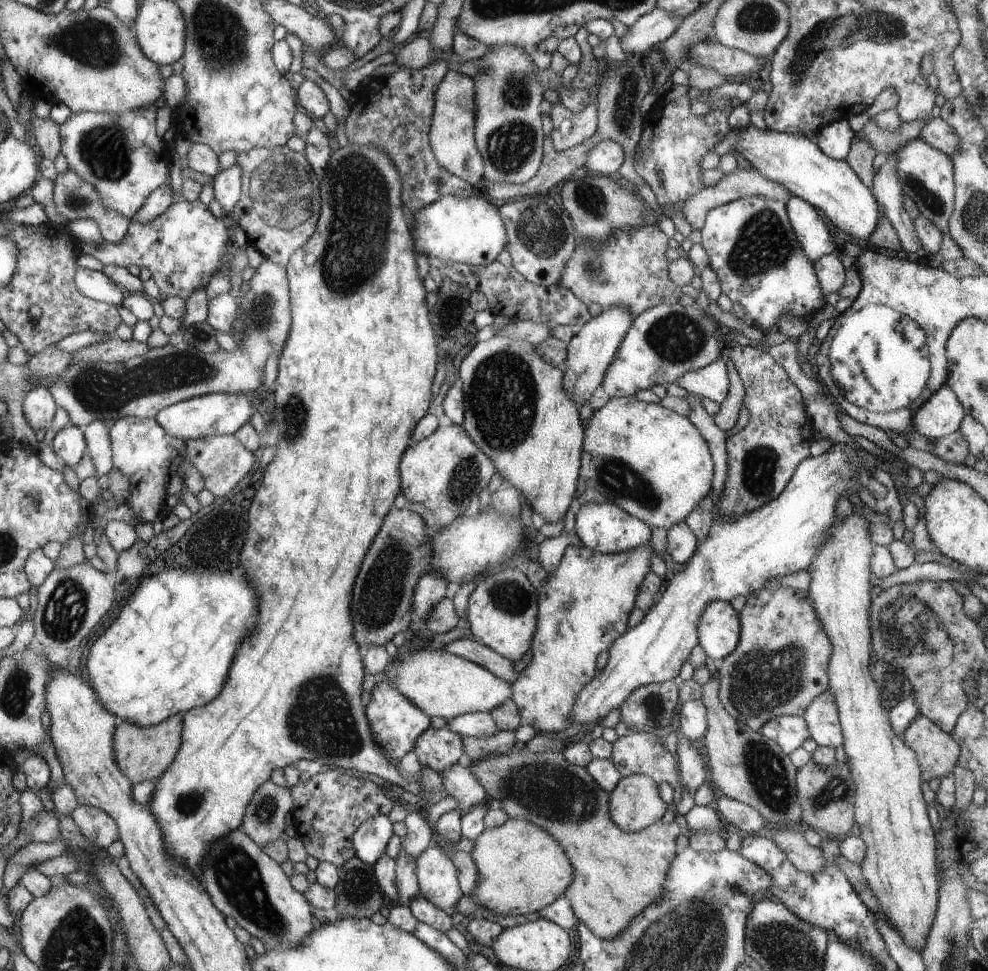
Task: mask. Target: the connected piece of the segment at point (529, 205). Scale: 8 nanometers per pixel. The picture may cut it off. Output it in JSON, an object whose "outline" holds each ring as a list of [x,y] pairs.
{"outline":[[[548,194],[526,195],[526,198],[508,202],[497,208],[498,214],[504,220],[508,241],[506,250],[510,252],[513,267],[521,271],[525,279],[540,286],[558,284],[565,266],[573,255],[576,243],[578,243],[578,230],[571,216],[563,209],[563,206],[554,201]]]}

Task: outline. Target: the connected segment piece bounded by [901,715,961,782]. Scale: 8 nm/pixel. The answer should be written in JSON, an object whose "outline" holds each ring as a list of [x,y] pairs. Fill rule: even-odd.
{"outline":[[[918,715],[901,734],[915,752],[922,779],[942,778],[959,762],[960,745],[924,715]]]}

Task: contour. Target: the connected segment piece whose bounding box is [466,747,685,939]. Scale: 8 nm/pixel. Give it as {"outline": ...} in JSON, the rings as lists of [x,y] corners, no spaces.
{"outline":[[[514,748],[512,752],[497,755],[488,755],[485,760],[474,761],[466,760],[466,766],[468,770],[473,774],[474,778],[483,786],[486,791],[489,800],[500,800],[502,802],[502,810],[512,819],[520,819],[533,823],[536,826],[542,827],[548,834],[553,835],[561,846],[565,849],[565,853],[568,855],[570,862],[573,863],[573,881],[569,884],[569,888],[565,890],[564,897],[568,899],[568,902],[572,905],[574,914],[578,917],[580,923],[584,923],[587,927],[590,927],[592,933],[598,938],[609,939],[619,935],[629,924],[630,921],[642,912],[647,906],[650,906],[651,902],[654,902],[663,891],[665,885],[667,870],[669,869],[670,862],[676,856],[676,839],[680,834],[685,833],[683,829],[672,821],[670,824],[666,824],[663,820],[656,821],[654,824],[647,826],[640,830],[640,832],[627,833],[621,828],[618,828],[612,819],[609,817],[608,800],[609,794],[590,776],[589,771],[585,768],[574,766],[570,764],[561,752],[545,751],[541,753],[532,753],[528,749]]]}

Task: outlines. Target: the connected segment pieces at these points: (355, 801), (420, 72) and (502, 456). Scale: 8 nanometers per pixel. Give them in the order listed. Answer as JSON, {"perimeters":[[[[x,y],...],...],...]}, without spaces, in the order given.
{"perimeters":[[[[331,768],[329,771],[322,771],[310,777],[307,784],[294,785],[292,788],[295,798],[294,812],[291,814],[293,826],[296,829],[297,837],[304,843],[306,852],[319,862],[328,861],[338,868],[345,865],[356,856],[353,847],[353,837],[362,824],[378,815],[388,815],[392,810],[394,802],[382,794],[382,788],[378,788],[374,782],[362,782],[354,776],[346,774],[340,769]]],[[[436,57],[426,66],[419,69],[404,68],[397,72],[384,75],[384,79],[372,81],[368,86],[358,87],[357,102],[350,106],[350,114],[345,120],[345,135],[347,143],[358,146],[370,146],[380,149],[389,155],[394,166],[401,176],[402,202],[412,211],[436,202],[446,195],[467,195],[478,191],[478,187],[468,184],[465,180],[450,174],[436,159],[433,147],[429,141],[430,121],[433,115],[434,95],[439,82],[449,71],[449,62],[446,59]]],[[[492,337],[486,341],[480,341],[472,348],[471,352],[462,360],[460,364],[459,376],[463,382],[463,395],[465,398],[464,408],[465,417],[463,423],[465,431],[473,438],[473,441],[485,451],[492,459],[494,466],[498,469],[500,476],[504,482],[517,488],[523,500],[530,506],[532,512],[538,513],[545,521],[558,523],[564,519],[572,500],[574,500],[574,492],[576,492],[576,480],[578,480],[578,468],[581,468],[581,453],[584,452],[582,446],[582,438],[585,438],[585,428],[582,428],[582,420],[580,420],[580,410],[577,403],[565,392],[564,388],[564,370],[552,366],[550,363],[544,362],[538,356],[537,350],[532,343],[526,341],[514,341],[506,337]]]]}

